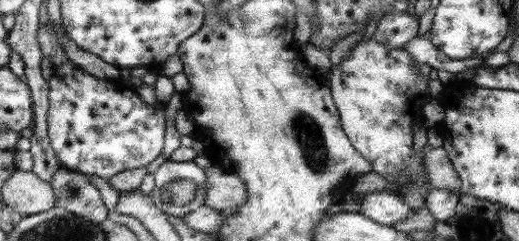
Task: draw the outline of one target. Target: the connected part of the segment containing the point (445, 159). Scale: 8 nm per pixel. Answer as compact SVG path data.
M443 147L426 148L424 150L424 167L426 177L433 188L441 188L461 195L461 178L453 167L448 153Z

